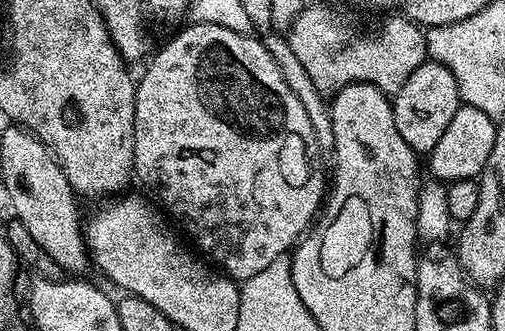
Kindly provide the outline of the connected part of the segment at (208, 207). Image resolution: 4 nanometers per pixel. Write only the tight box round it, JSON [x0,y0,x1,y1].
[134,23,324,282]

